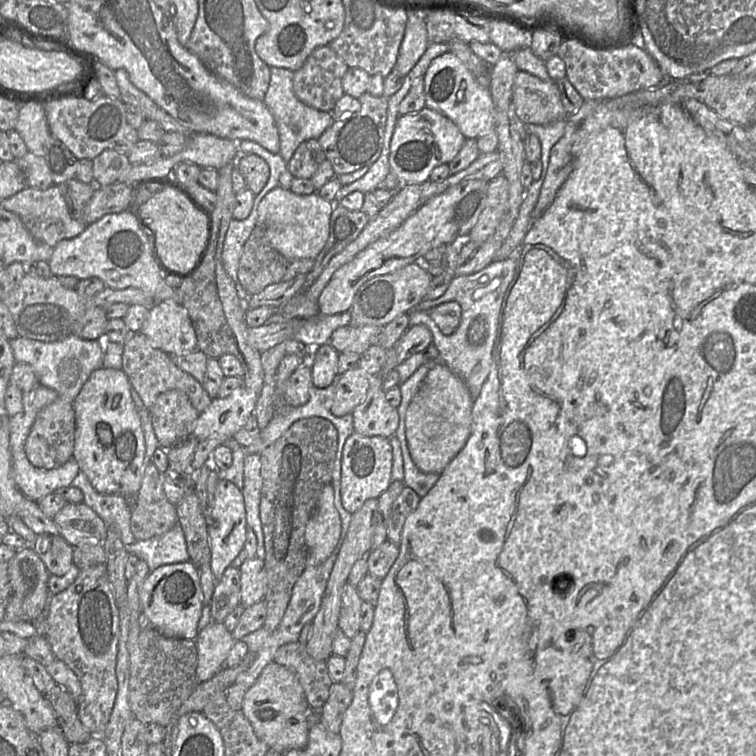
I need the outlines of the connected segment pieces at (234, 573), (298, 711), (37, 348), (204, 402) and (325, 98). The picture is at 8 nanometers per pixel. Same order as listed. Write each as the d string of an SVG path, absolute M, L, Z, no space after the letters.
M229 566L218 581L212 600L207 605L213 621L223 623L225 618L240 605L240 569Z
M274 661L264 667L255 683L245 691L241 711L252 725L256 736L266 743L269 749L280 753L305 748L308 743L310 721L319 719L319 714L315 714L315 711L319 710L311 710L309 707L304 690L296 675Z
M70 335L60 341L43 342L23 337L9 340L16 363L31 366L39 383L54 390L58 397L73 403L91 373L102 367L103 352L99 340Z
M140 331L132 334L125 342L121 369L127 375L132 389L137 392L148 411L154 405L159 394L173 389L184 392L191 405L199 413L203 412L212 400L201 382L182 371L168 353L154 347Z
M319 46L307 57L304 64L293 72L293 90L304 104L321 111L331 112L345 94L342 78L349 66L328 46Z

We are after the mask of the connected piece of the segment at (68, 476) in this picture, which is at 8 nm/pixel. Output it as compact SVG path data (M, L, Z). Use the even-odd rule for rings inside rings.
M9 420L11 467L14 481L21 493L26 498L39 502L60 488L70 487L72 481L80 472L76 460L72 457L62 466L51 470L36 468L29 460L26 463L21 449L20 457L14 452L18 430L13 428L11 422L12 420Z

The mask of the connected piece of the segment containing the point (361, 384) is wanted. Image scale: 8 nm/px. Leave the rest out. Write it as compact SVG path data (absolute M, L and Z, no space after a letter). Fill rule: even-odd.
M360 367L337 374L331 385L335 385L336 393L330 412L336 417L353 413L356 406L361 404L371 385L371 375Z

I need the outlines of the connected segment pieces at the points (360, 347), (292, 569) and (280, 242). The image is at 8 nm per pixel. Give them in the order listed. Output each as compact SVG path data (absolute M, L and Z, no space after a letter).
M378 325L341 326L332 333L328 343L338 353L353 352L361 355L370 346L378 345L382 330L383 326Z
M309 417L296 421L276 442L261 454L260 521L264 535L267 592L264 601L267 616L264 628L274 631L279 626L292 596L293 587L307 566L308 546L305 539L307 524L315 514L323 488L332 482L334 462L338 450L335 426L322 417Z
M277 186L260 201L256 225L264 228L270 245L283 256L314 260L328 239L333 210L333 201L323 199L317 192L299 195Z

